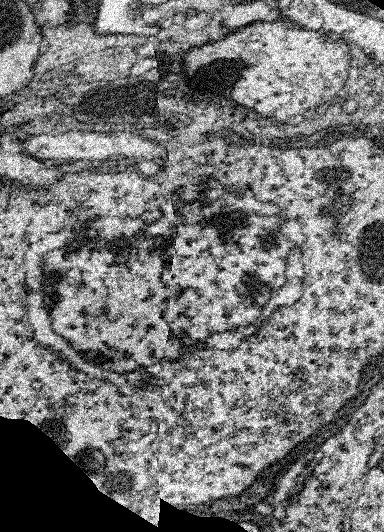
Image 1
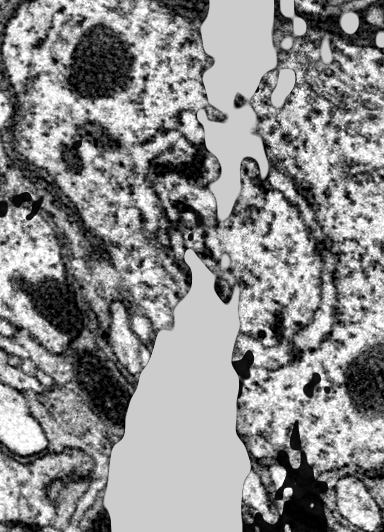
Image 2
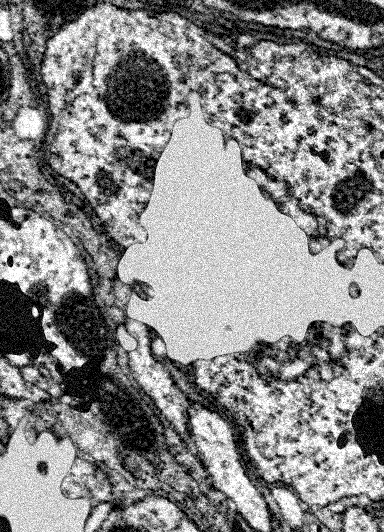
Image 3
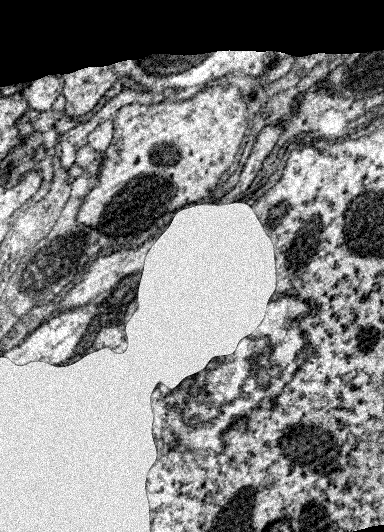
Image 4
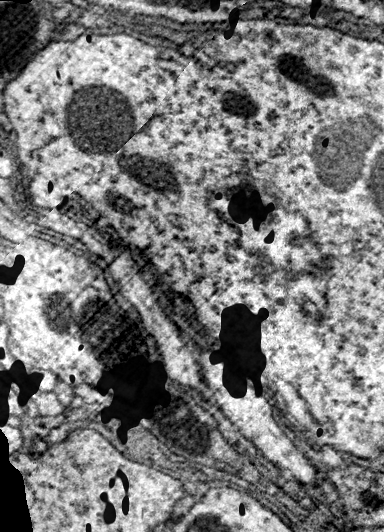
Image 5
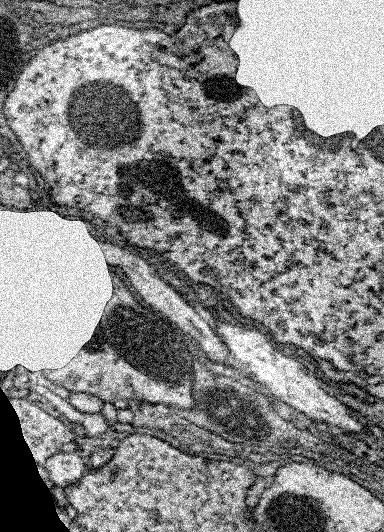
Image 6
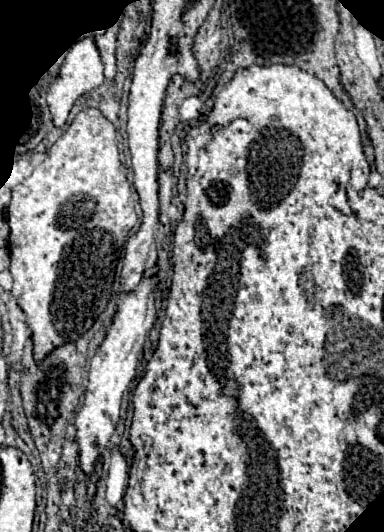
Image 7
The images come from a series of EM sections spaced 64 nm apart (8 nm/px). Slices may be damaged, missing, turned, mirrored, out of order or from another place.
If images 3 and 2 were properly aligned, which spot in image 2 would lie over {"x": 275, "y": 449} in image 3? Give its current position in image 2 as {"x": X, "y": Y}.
{"x": 262, "y": 419}

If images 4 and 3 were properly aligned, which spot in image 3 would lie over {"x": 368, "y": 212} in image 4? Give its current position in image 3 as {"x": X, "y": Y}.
{"x": 127, "y": 100}

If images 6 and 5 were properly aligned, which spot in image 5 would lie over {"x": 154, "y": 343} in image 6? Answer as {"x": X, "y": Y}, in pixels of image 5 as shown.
{"x": 121, "y": 339}

